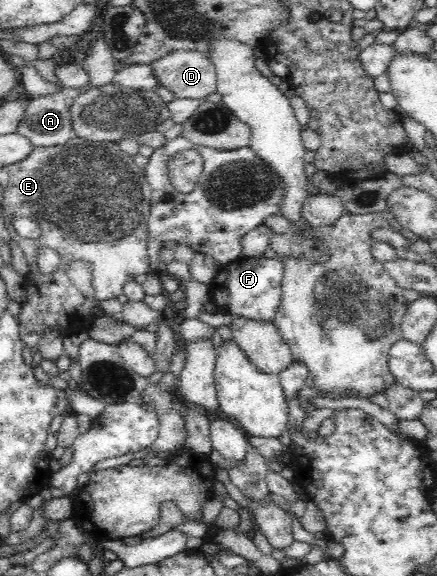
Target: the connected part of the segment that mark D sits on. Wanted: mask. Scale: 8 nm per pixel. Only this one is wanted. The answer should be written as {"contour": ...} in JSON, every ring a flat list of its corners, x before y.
{"contour":[[176,49,148,63,153,77,174,94,175,99,192,99,204,102,211,93,217,92,215,66,205,52,196,49]]}

